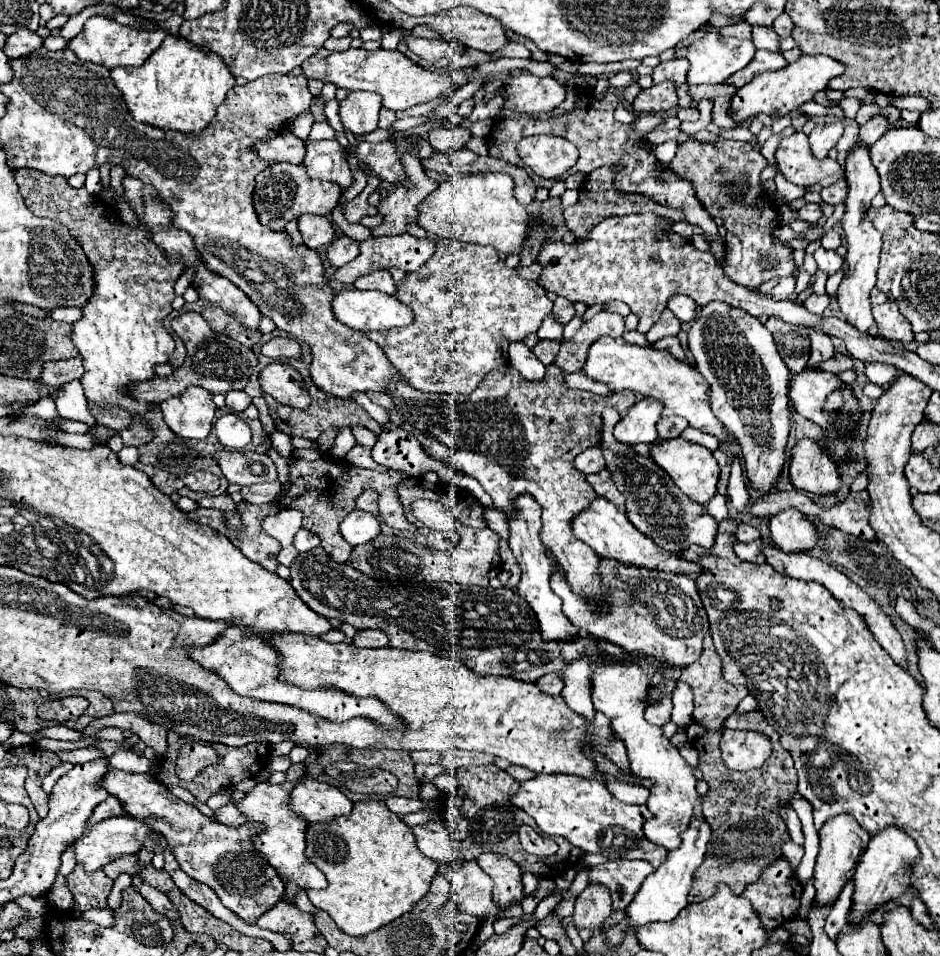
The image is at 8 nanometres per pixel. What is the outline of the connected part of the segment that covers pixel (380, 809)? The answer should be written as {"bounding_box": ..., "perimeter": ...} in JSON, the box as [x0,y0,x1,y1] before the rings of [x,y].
{"bounding_box":[306,800,438,936],"perimeter":[[[360,800],[354,802],[348,816],[334,818],[332,822],[310,822],[306,828],[306,858],[318,870],[322,870],[328,880],[328,888],[324,890],[306,890],[310,902],[316,908],[326,910],[340,930],[352,936],[364,936],[400,918],[428,892],[430,882],[438,872],[436,862],[424,858],[424,854],[418,850],[414,832],[388,810],[384,800]]]}

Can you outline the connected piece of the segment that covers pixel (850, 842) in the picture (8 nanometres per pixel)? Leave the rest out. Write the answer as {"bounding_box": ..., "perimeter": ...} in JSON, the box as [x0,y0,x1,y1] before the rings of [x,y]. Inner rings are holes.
{"bounding_box":[814,814,870,904],"perimeter":[[[838,814],[830,818],[822,828],[820,828],[820,852],[816,858],[816,868],[814,868],[814,886],[816,886],[816,900],[820,904],[834,902],[844,888],[846,880],[852,878],[852,870],[856,868],[856,862],[868,846],[870,834],[858,826],[858,822],[850,814]]]}

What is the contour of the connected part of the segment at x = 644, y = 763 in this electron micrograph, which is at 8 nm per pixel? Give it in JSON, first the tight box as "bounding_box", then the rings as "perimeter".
{"bounding_box":[592,664,698,848],"perimeter":[[[624,664],[624,666],[598,666],[592,678],[594,678],[592,680],[594,708],[610,718],[612,730],[618,734],[620,740],[624,740],[632,772],[636,776],[654,780],[646,804],[648,810],[652,812],[652,818],[644,822],[646,838],[664,848],[680,846],[682,842],[680,832],[688,830],[692,820],[692,810],[698,798],[696,778],[692,774],[692,768],[680,756],[678,748],[674,748],[670,740],[662,734],[662,728],[652,726],[644,720],[644,700],[646,700],[648,686],[652,684],[648,674],[644,674],[644,670],[636,664]]]}

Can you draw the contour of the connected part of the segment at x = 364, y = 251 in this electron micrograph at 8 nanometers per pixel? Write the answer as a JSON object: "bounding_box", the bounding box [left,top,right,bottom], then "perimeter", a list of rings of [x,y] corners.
{"bounding_box":[332,234,434,284],"perimeter":[[[400,234],[400,236],[382,236],[382,238],[368,238],[360,242],[360,254],[348,262],[346,266],[338,268],[336,274],[332,276],[332,280],[342,282],[342,284],[354,284],[360,276],[370,274],[374,270],[390,270],[390,268],[398,268],[402,272],[414,272],[418,270],[434,252],[434,242],[428,238],[414,238],[410,234]]]}

